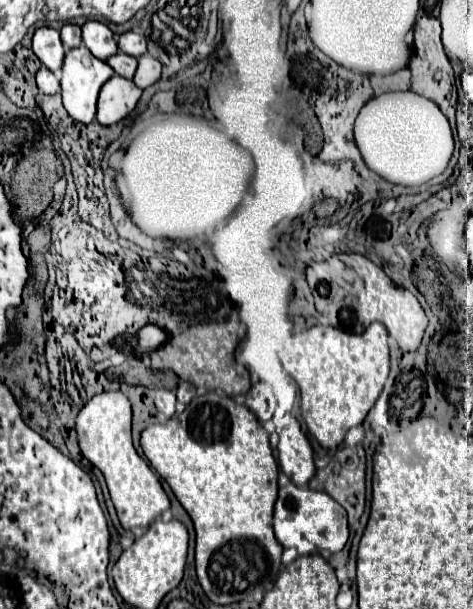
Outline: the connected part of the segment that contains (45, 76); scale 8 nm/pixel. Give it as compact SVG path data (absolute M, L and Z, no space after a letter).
M41 67L41 69L37 71L37 87L39 87L39 91L45 93L45 95L55 95L55 93L61 91L59 79L57 79L51 71L47 71L47 67Z

